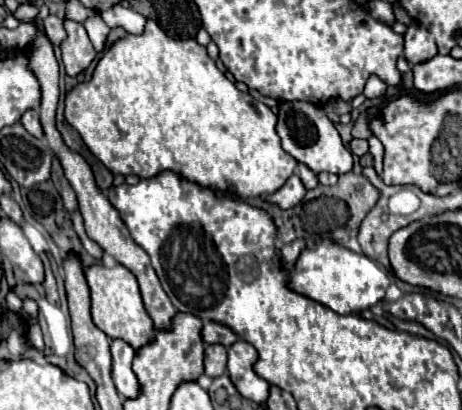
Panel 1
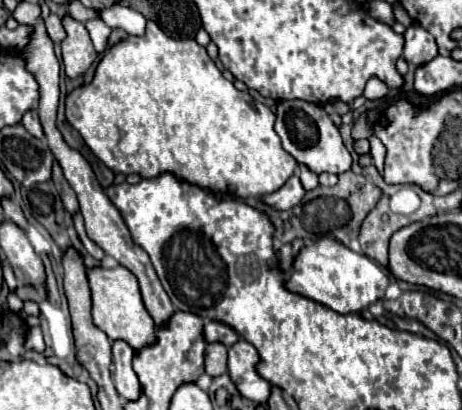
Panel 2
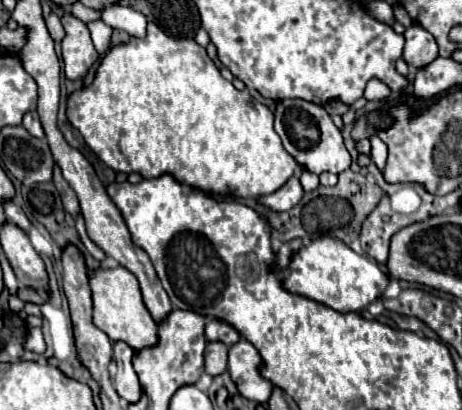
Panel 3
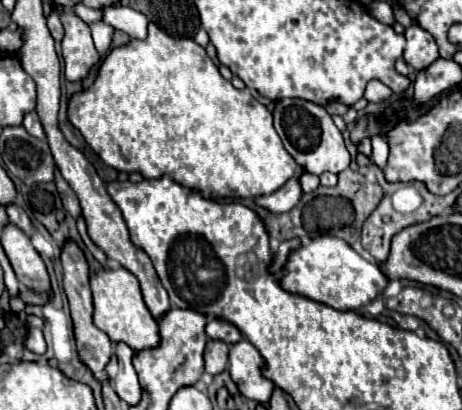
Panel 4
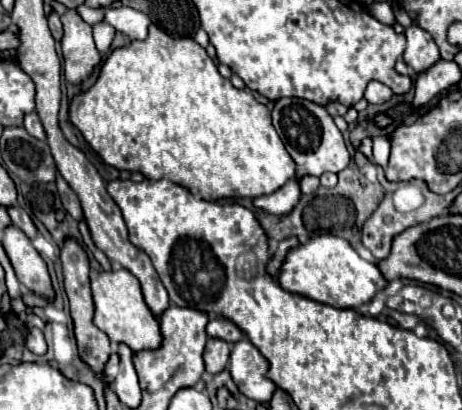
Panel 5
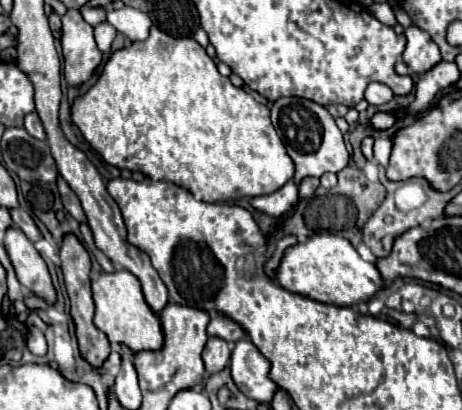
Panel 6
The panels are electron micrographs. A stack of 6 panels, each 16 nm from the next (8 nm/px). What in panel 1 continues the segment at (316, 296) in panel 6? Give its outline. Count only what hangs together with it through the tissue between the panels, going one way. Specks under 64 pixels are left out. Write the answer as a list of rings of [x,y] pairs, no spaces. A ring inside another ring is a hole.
[[[318,240],[314,246],[306,246],[288,278],[288,288],[332,308],[338,314],[352,314],[374,306],[384,300],[388,286],[390,278],[376,260],[356,254],[334,240]]]

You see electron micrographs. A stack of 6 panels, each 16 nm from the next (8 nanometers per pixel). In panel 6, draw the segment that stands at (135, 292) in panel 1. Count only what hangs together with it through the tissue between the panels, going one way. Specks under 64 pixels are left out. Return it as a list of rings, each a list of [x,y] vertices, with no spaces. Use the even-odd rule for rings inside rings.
[[[116,270],[112,274],[102,272],[92,282],[92,294],[94,294],[94,304],[96,304],[94,326],[106,334],[110,344],[128,346],[132,352],[162,348],[162,344],[164,344],[162,320],[146,304],[142,288],[140,288],[140,280],[134,274],[130,274],[128,270]]]

